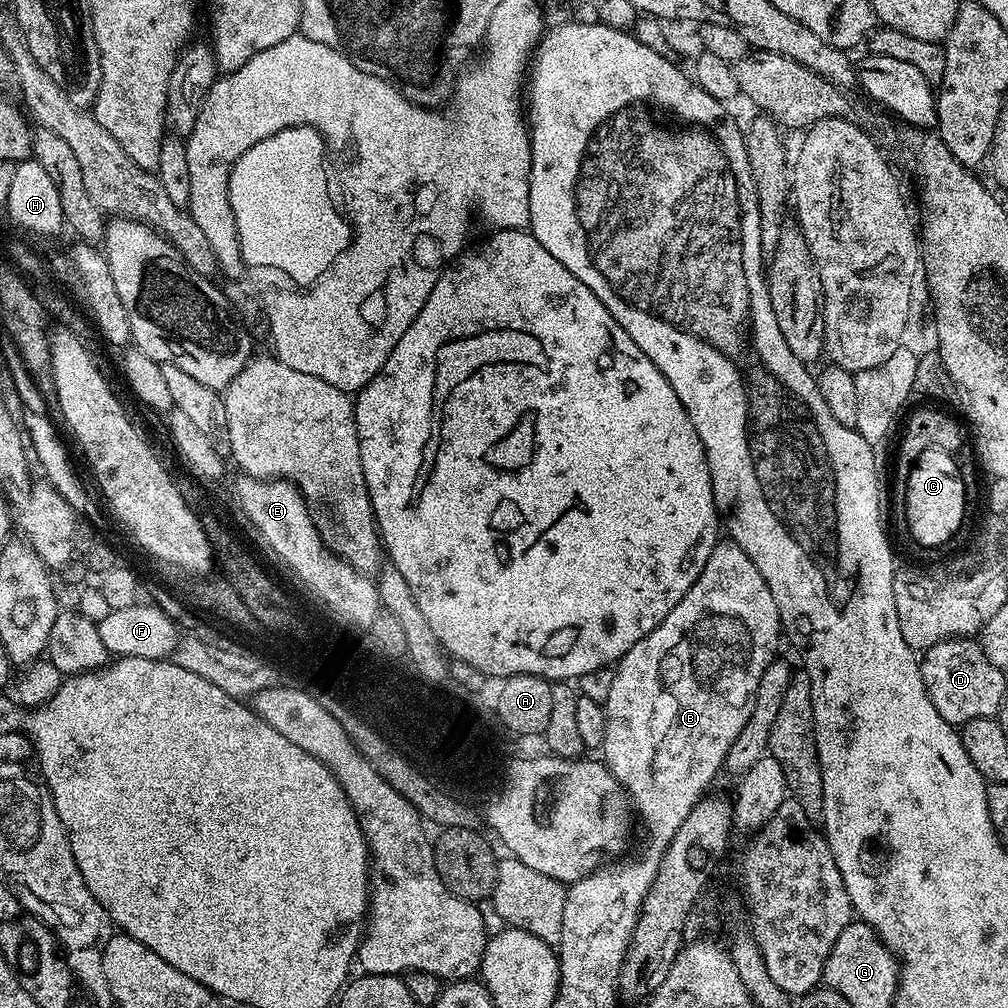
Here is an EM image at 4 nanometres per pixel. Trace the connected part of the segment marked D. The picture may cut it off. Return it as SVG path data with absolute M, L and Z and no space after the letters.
M955 638L938 642L934 646L922 652L919 657L920 673L922 682L926 686L926 694L930 694L930 702L934 702L934 710L946 722L953 726L963 726L974 718L986 718L987 716L995 717L1000 710L1000 703L1006 699L1004 692L1005 673L986 658L979 642L972 638Z

